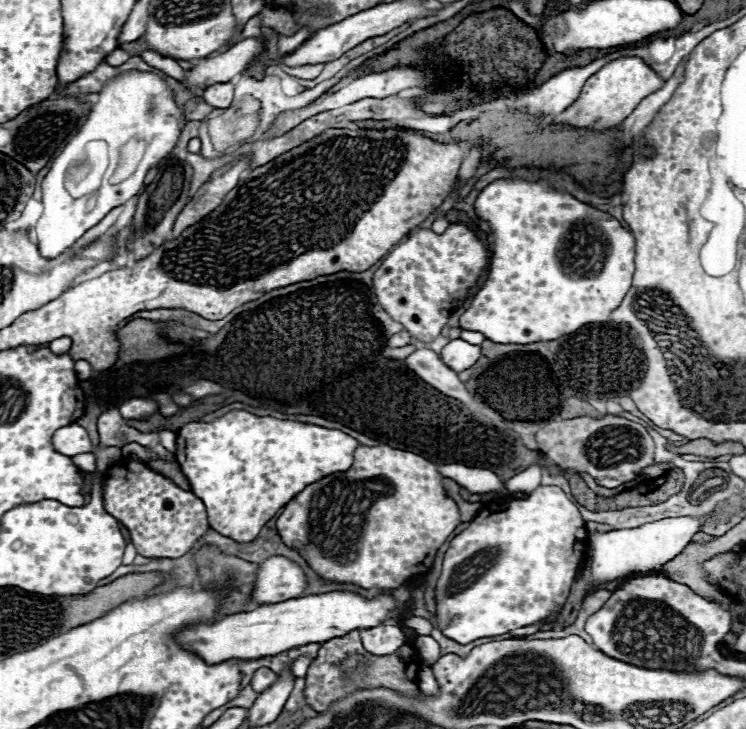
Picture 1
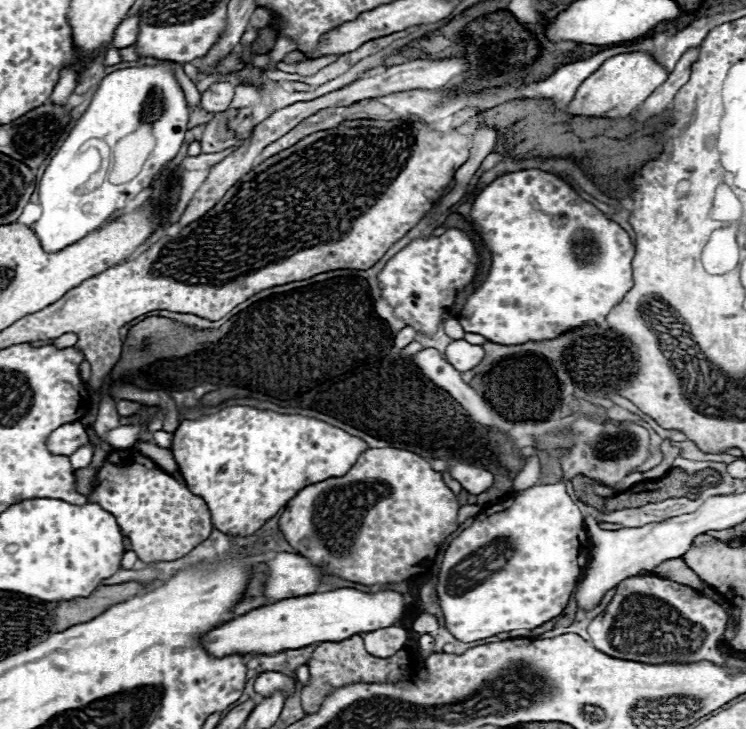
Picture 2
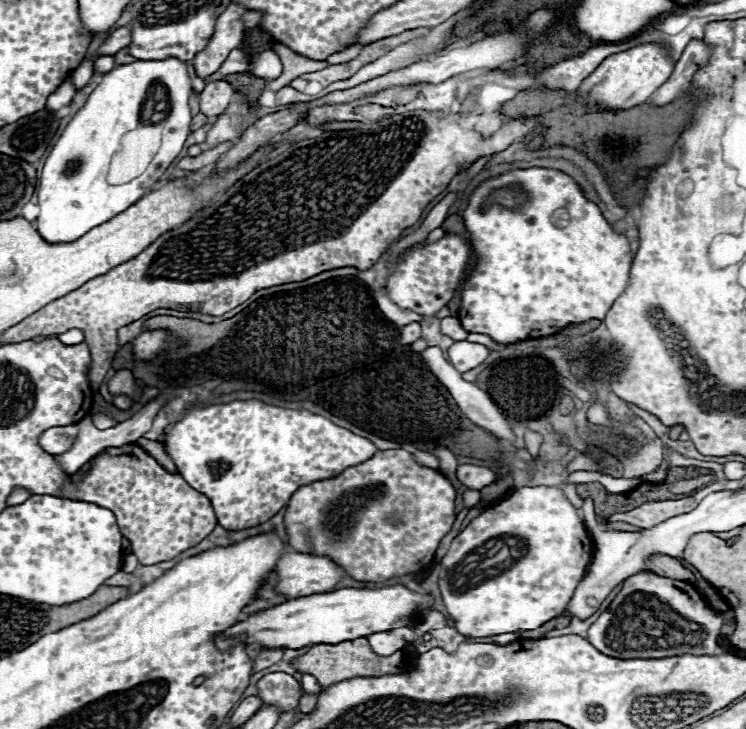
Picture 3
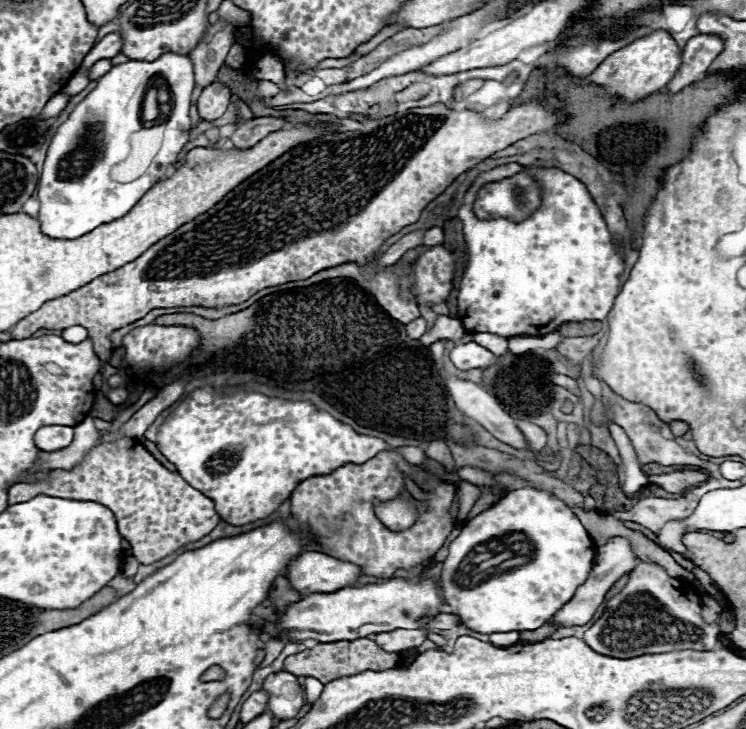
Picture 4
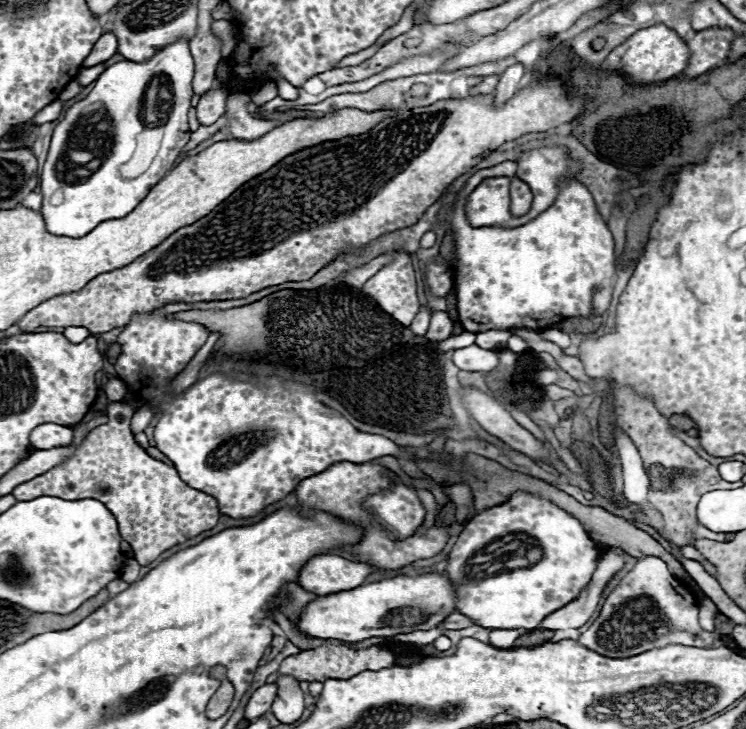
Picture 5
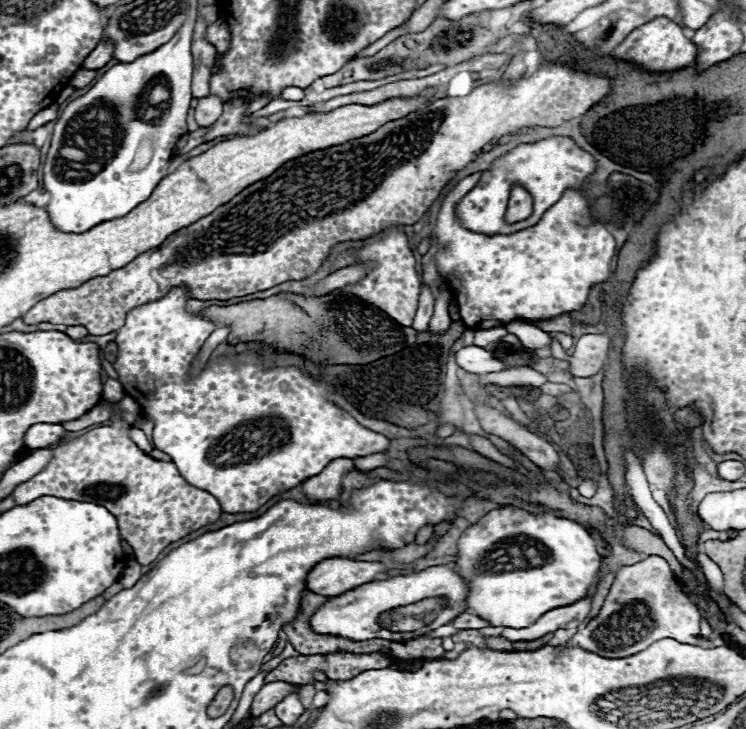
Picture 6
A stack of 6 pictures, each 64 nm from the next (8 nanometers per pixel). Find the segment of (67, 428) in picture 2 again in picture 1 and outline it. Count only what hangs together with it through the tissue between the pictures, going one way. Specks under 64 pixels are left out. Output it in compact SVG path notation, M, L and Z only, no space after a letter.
M68 424L64 428L58 428L52 436L52 446L56 452L66 454L66 456L76 456L76 452L90 452L92 444L88 438L88 432L74 424Z

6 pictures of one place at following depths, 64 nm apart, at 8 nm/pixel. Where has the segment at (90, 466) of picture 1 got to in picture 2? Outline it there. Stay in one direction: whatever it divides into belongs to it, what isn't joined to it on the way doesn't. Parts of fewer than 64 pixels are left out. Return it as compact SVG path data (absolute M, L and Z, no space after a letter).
M88 440L84 446L80 446L74 454L70 454L70 456L68 456L68 458L70 458L72 468L74 468L74 470L78 470L78 468L88 466L88 464L90 464L90 460L92 460L92 454L94 454L94 442L92 442L92 440Z

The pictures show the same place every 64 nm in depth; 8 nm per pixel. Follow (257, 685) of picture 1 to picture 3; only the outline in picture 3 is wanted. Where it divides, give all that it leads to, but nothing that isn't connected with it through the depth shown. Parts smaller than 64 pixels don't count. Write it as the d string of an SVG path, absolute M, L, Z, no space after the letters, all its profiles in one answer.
M286 672L266 674L258 682L258 696L264 700L264 704L274 706L280 712L296 710L302 694L304 694L304 690L302 690L300 682Z

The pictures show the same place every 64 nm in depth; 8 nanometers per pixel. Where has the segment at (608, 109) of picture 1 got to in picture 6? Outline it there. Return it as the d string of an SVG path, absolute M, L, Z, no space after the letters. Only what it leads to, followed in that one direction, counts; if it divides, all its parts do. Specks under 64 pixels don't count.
M658 16L646 24L642 24L640 28L632 30L626 40L612 52L614 58L622 58L622 60L632 60L634 64L642 66L648 72L670 72L670 70L678 70L688 66L694 58L696 58L698 46L686 38L684 28L664 16Z

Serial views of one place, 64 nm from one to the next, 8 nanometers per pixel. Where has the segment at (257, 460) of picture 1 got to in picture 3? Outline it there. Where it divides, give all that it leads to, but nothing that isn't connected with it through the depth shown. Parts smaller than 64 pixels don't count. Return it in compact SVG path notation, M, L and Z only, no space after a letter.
M234 400L214 406L190 406L184 416L168 432L164 432L162 446L176 464L178 474L194 490L210 498L218 524L228 530L242 530L266 522L288 504L292 492L296 492L300 484L338 476L344 468L368 460L378 450L368 438L334 424L326 416L312 414L304 408L278 408L262 400Z

